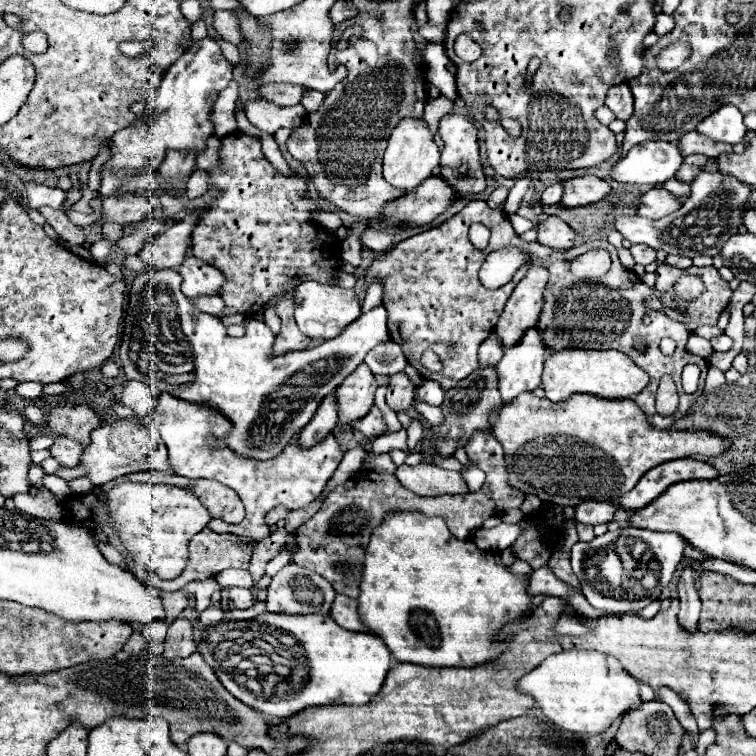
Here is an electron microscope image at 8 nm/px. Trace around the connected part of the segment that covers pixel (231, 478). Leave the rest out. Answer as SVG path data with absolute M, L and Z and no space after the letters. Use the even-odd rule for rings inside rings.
M168 394L160 396L156 412L148 414L146 420L160 432L164 444L168 446L174 474L194 480L196 478L218 480L224 486L234 488L240 498L242 492L246 492L246 496L242 498L246 518L238 524L238 536L248 536L254 540L262 540L268 536L268 526L264 522L266 512L270 512L278 504L284 504L290 510L304 508L322 494L326 482L334 476L338 464L342 462L338 440L332 434L310 450L302 450L296 444L296 440L292 440L292 444L288 444L288 448L276 460L266 462L244 460L242 456L228 452L228 446L224 444L224 436L228 434L228 428L232 428L232 424L228 424L224 416L212 412L210 408L192 408L192 404L184 404L182 400L176 400ZM208 436L216 436L218 446L208 446L206 442Z

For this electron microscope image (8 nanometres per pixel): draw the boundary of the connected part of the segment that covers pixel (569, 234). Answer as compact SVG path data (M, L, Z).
M550 216L548 220L538 224L538 244L548 246L552 250L564 252L574 246L576 232L558 216Z

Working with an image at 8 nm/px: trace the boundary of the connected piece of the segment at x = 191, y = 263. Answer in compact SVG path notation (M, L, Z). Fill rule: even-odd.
M186 256L184 262L178 266L178 272L182 276L182 292L190 298L218 294L220 284L224 284L224 276L220 274L220 270L194 256Z

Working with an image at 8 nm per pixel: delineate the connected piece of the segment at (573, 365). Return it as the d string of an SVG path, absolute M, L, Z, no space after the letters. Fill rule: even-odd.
M560 350L552 352L544 362L542 388L546 390L546 398L552 402L564 402L572 394L592 394L606 400L624 400L634 398L648 386L648 374L638 368L628 356L616 350Z

